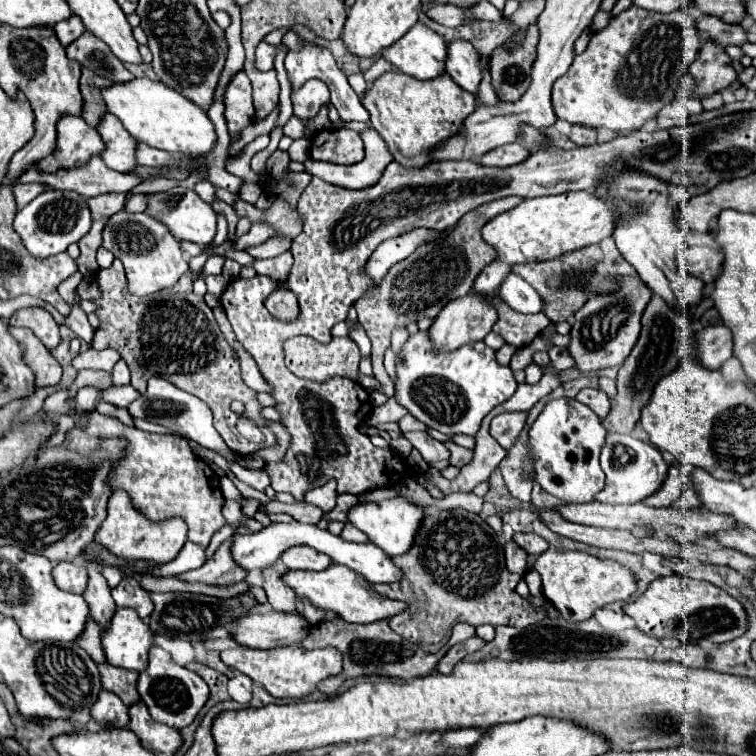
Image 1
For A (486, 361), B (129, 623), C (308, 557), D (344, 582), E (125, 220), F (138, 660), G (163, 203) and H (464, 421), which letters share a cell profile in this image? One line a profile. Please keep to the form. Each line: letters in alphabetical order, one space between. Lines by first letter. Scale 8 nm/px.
A H
B F
C
D
E
G

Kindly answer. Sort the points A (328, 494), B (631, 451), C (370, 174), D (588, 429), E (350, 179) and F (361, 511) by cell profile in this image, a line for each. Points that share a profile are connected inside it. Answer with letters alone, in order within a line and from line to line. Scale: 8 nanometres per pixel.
A
B
C E
D
F

